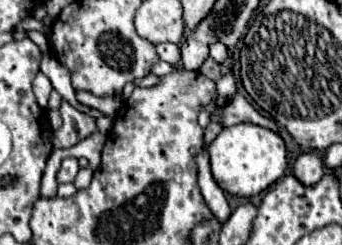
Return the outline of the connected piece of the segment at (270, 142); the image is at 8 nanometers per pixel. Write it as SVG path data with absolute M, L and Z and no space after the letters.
M239 123L225 127L209 147L211 171L219 187L237 197L253 197L273 185L285 175L287 151L283 139L265 127L253 123Z

